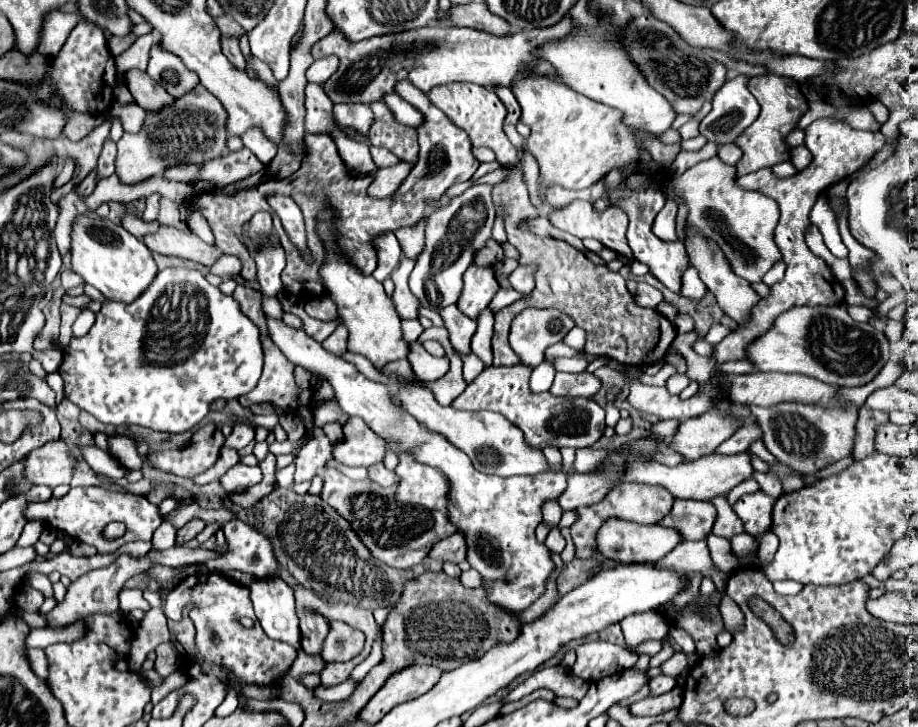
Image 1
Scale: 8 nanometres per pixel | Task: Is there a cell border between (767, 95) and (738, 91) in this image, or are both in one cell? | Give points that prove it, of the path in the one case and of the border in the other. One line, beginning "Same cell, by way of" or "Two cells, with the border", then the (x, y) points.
Two cells, with the border (731, 144), (736, 137), (742, 134), (742, 131), (745, 131), (756, 121), (761, 111), (759, 102), (756, 101), (756, 98), (748, 89), (749, 78)

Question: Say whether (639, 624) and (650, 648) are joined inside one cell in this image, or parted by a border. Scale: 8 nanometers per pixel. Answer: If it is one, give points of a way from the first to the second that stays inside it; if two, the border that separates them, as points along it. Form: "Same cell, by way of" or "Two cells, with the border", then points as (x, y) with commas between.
Two cells, with the border (627, 644), (629, 646), (636, 646), (647, 640), (658, 640), (662, 642)

